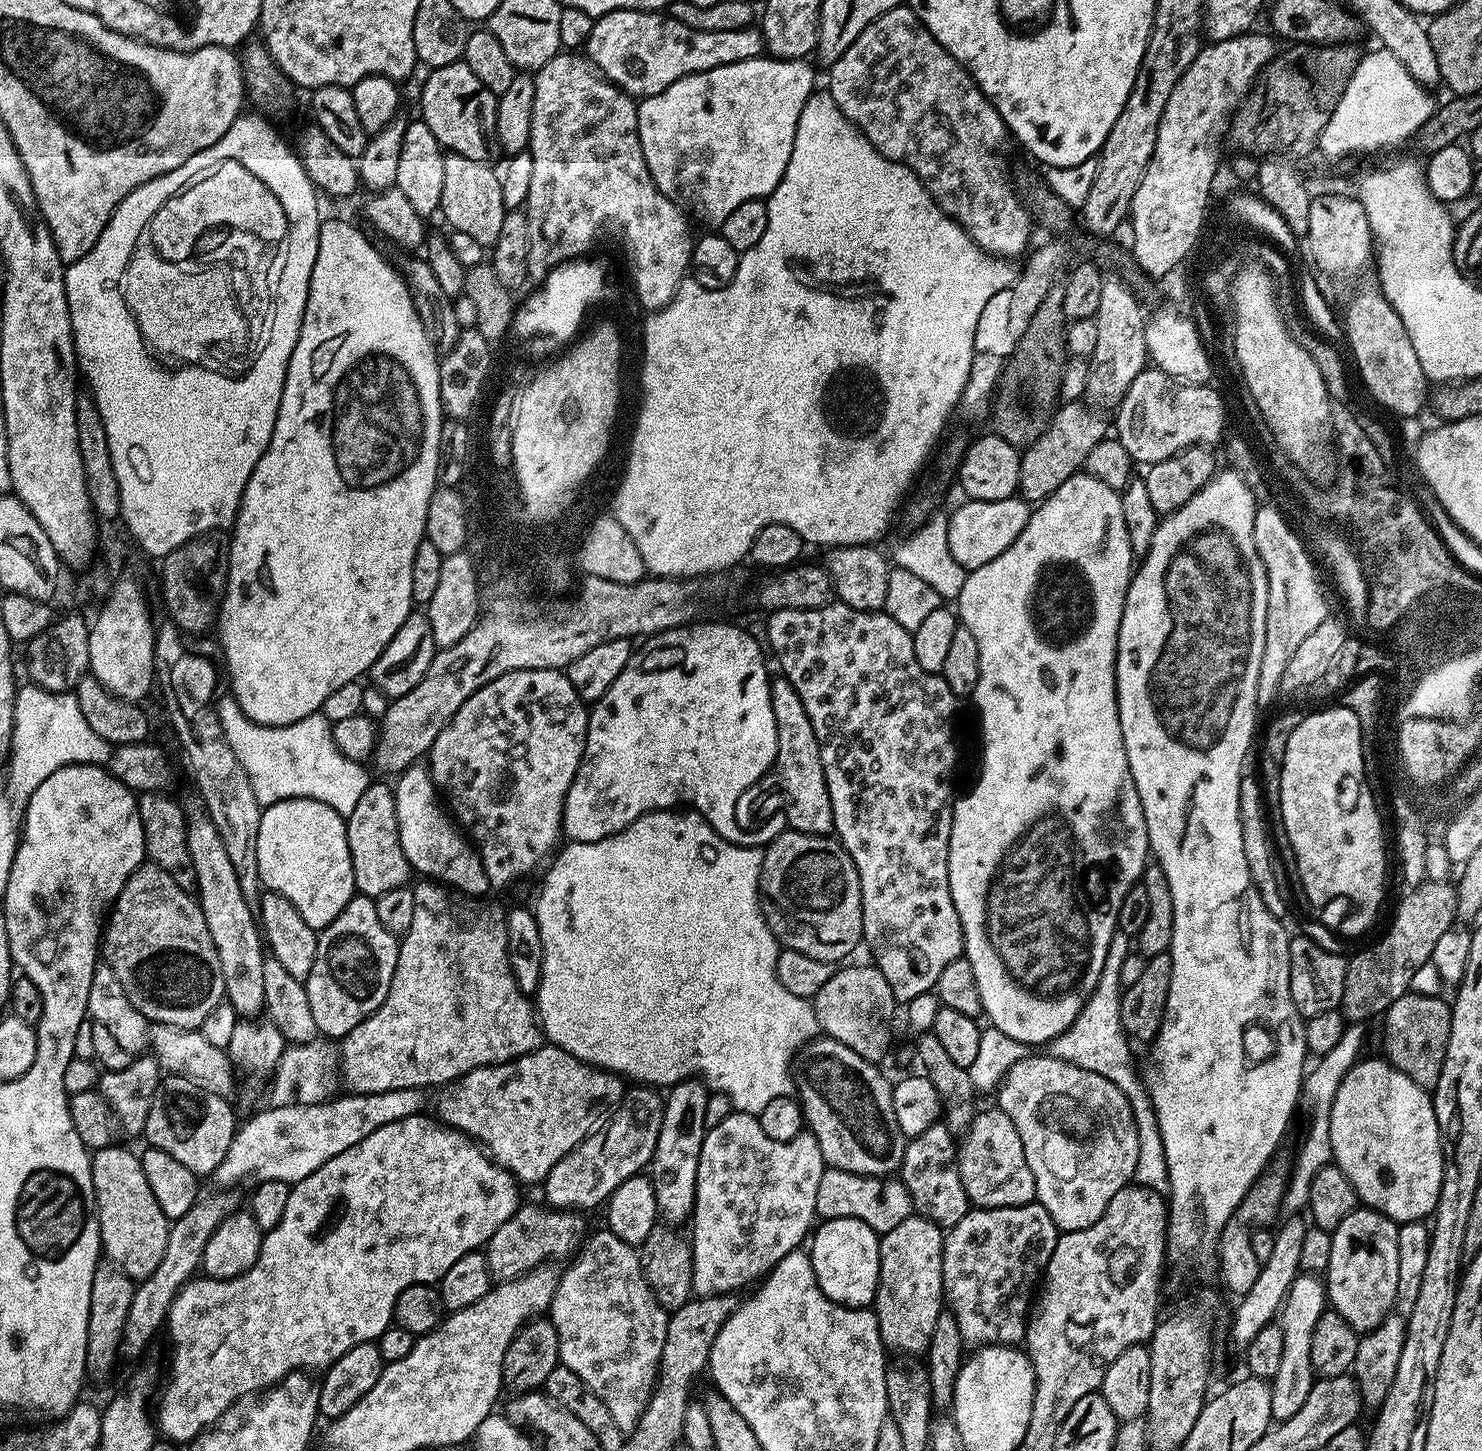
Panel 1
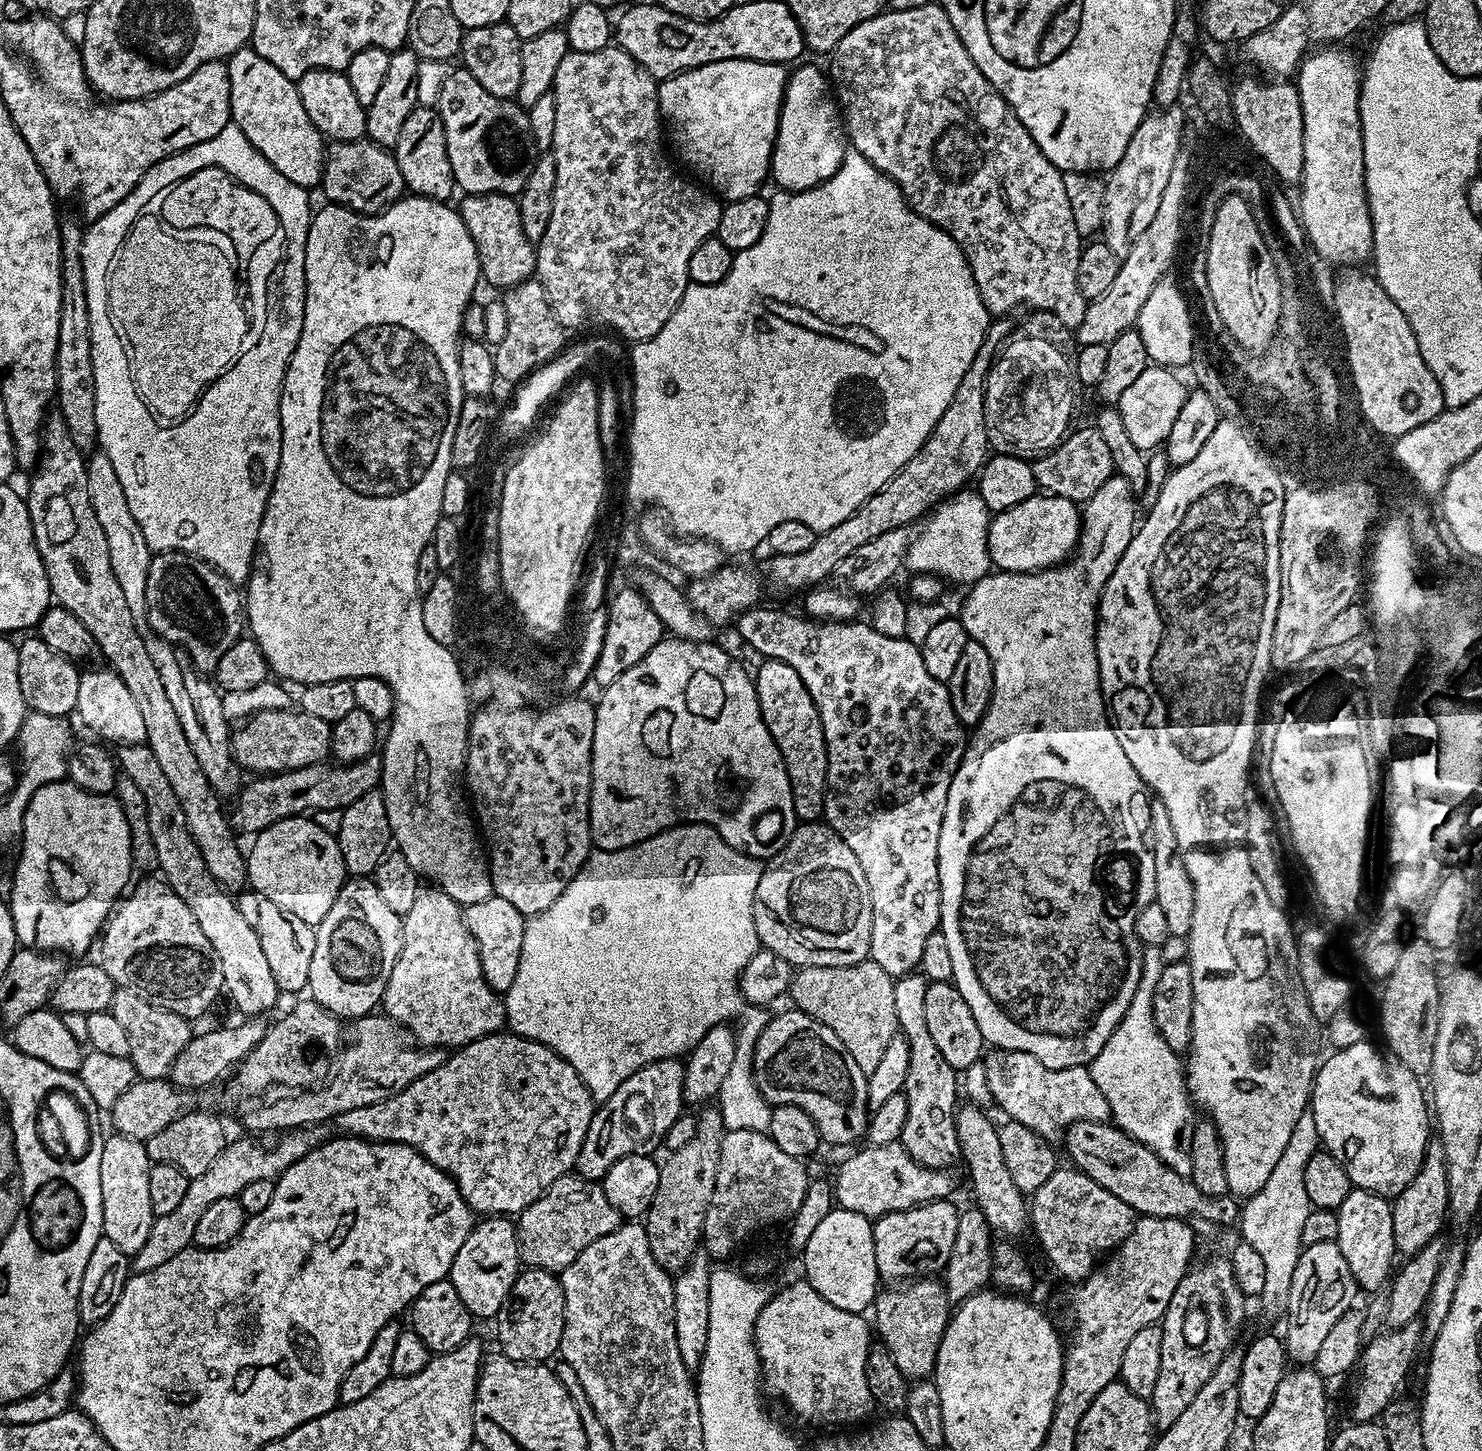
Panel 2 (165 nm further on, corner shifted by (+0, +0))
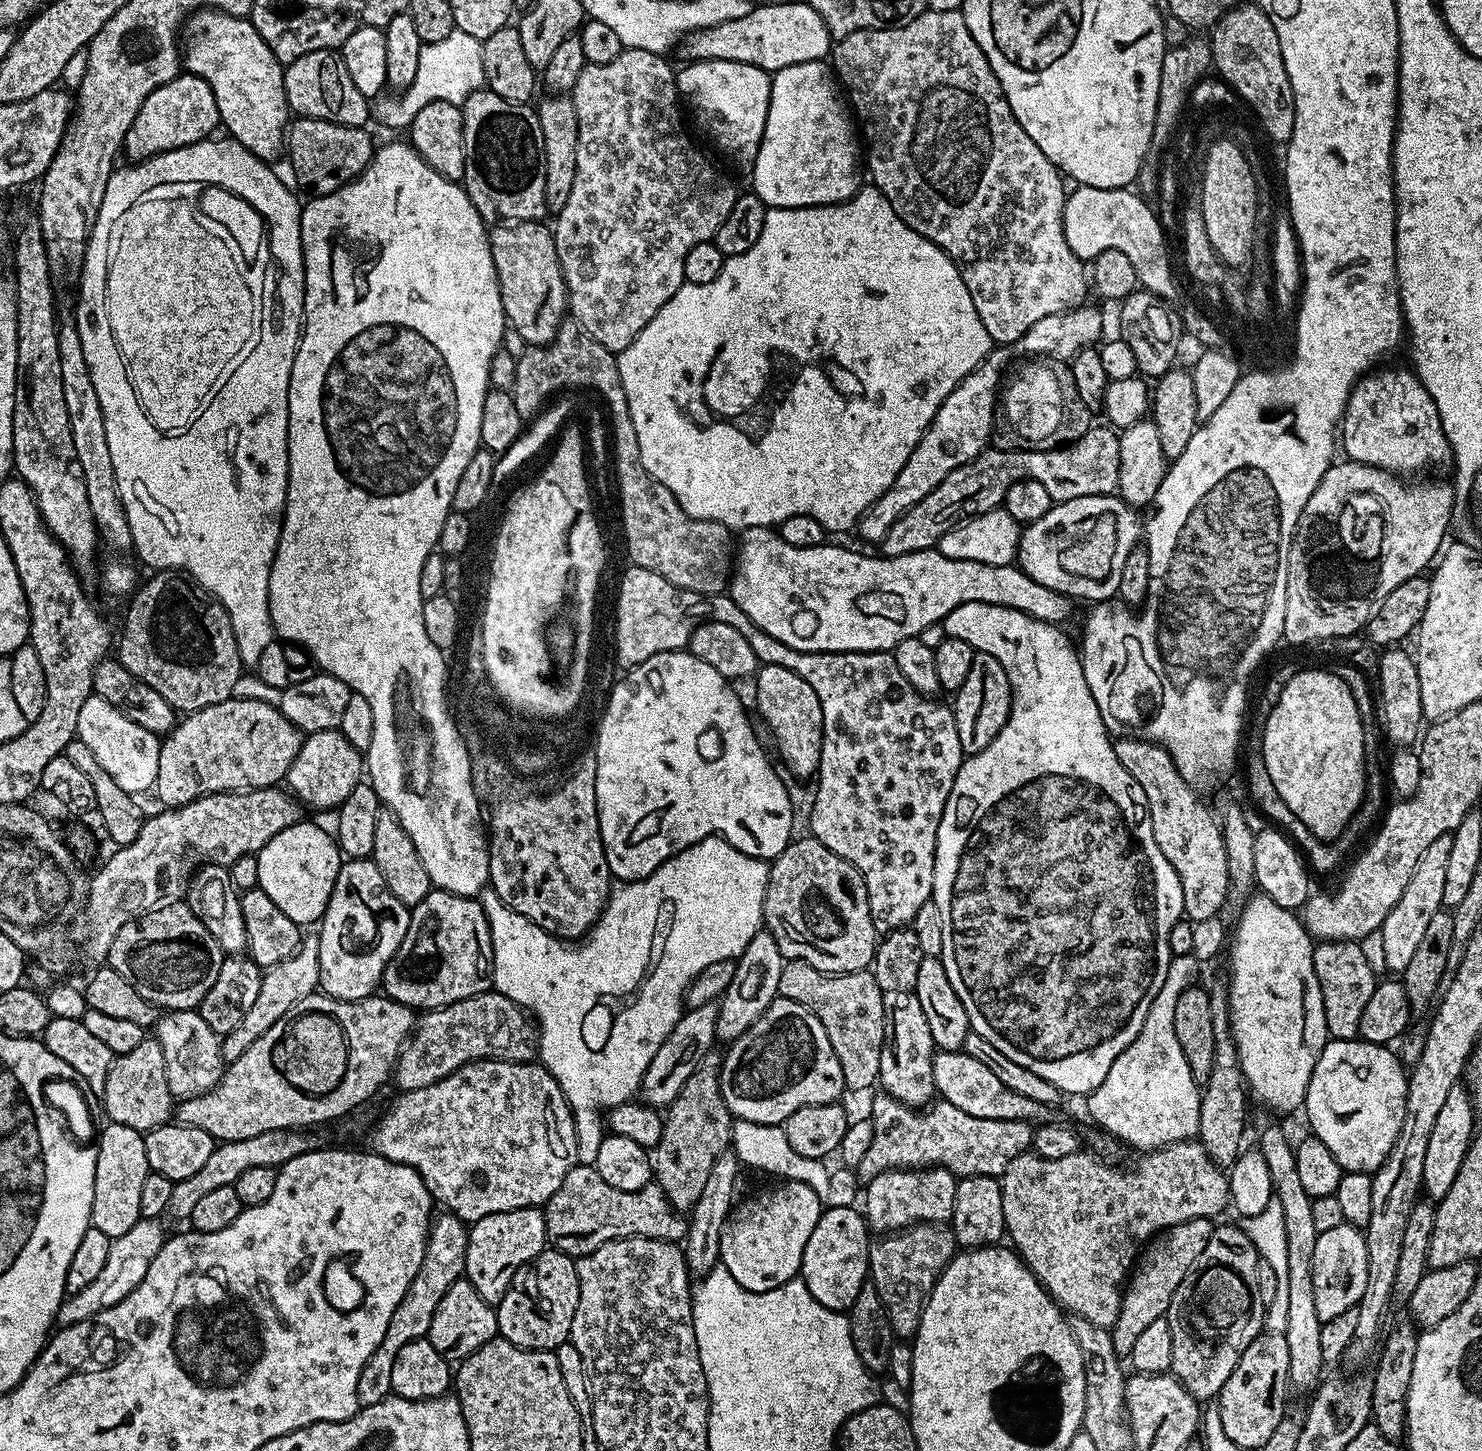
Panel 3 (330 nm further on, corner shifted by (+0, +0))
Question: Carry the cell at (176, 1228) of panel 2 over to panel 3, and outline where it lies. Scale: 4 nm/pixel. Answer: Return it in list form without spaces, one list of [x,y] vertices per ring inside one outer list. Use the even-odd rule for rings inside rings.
[[[142,1218],[134,1226],[130,1226],[130,1230],[126,1230],[126,1234],[115,1237],[110,1246],[110,1255],[106,1257],[106,1266],[102,1266],[98,1278],[94,1278],[94,1282],[90,1282],[90,1286],[86,1286],[86,1290],[73,1292],[65,1299],[56,1312],[56,1324],[60,1326],[81,1324],[84,1320],[91,1320],[102,1310],[122,1302],[122,1298],[126,1298],[126,1294],[130,1294],[138,1286],[138,1282],[142,1282],[142,1278],[146,1278],[146,1270],[150,1266],[150,1262],[154,1262],[158,1250],[162,1250],[166,1231],[164,1232],[160,1223],[159,1219]]]

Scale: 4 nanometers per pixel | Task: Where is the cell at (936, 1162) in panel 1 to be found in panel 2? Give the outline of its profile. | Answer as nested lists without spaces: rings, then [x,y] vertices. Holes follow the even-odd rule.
[[[919,971],[910,972],[906,976],[899,977],[894,986],[894,1014],[898,1014],[896,1026],[898,1032],[904,1036],[909,1044],[910,1050],[909,1066],[907,1067],[903,1089],[906,1098],[906,1122],[902,1126],[902,1134],[898,1142],[904,1147],[906,1154],[910,1154],[910,1158],[914,1158],[914,1162],[918,1162],[927,1168],[948,1170],[953,1167],[951,1164],[955,1160],[957,1163],[960,1151],[960,1143],[958,1143],[956,1134],[956,1109],[958,1107],[956,1076],[958,1076],[958,1072],[957,1069],[950,1066],[950,1062],[946,1062],[946,1058],[942,1058],[938,1046],[934,1043],[934,1037],[926,1027],[926,990],[928,986],[929,981]]]

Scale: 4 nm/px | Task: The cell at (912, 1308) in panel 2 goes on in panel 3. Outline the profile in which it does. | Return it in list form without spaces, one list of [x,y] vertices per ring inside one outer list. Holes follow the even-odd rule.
[[[912,1224],[898,1232],[881,1235],[869,1243],[870,1283],[878,1290],[882,1306],[886,1306],[893,1337],[915,1337],[922,1318],[924,1301],[932,1293],[936,1279],[957,1251],[958,1245],[951,1227],[944,1224]]]

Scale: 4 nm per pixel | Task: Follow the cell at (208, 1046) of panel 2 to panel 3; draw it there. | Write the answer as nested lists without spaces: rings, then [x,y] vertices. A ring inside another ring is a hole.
[[[305,935],[301,939],[300,947],[290,958],[278,962],[263,973],[254,1006],[250,1006],[246,1018],[242,1018],[242,1022],[238,1022],[238,1026],[234,1026],[234,1030],[223,1037],[225,1061],[231,1062],[242,1058],[242,1054],[246,1054],[246,1050],[250,1050],[250,1046],[254,1046],[254,1042],[258,1042],[258,1038],[262,1038],[262,1034],[266,1034],[266,1030],[270,1030],[270,1026],[274,1026],[274,1022],[278,1022],[278,1018],[282,1018],[282,1014],[286,1014],[286,1010],[294,1006],[294,1002],[313,995],[320,988],[319,949],[319,935]]]

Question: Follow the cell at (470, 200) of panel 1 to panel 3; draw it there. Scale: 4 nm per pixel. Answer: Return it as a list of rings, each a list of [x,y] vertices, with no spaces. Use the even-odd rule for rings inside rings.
[[[534,220],[500,222],[490,232],[490,254],[494,258],[505,321],[507,327],[520,333],[528,346],[551,342],[568,312],[568,291],[558,262],[556,237],[546,225]]]

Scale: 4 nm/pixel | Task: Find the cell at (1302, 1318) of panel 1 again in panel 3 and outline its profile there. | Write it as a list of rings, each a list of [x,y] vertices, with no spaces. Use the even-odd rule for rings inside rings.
[[[1344,1223],[1334,1230],[1320,1233],[1314,1242],[1314,1306],[1321,1322],[1338,1318],[1342,1310],[1350,1310],[1360,1303],[1362,1290],[1366,1290],[1366,1242],[1357,1225]]]

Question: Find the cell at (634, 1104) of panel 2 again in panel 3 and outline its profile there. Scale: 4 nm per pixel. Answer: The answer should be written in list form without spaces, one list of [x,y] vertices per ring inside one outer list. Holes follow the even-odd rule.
[[[713,1002],[706,1006],[688,1008],[683,1016],[678,1018],[674,1030],[658,1046],[658,1054],[650,1058],[650,1066],[640,1080],[639,1099],[652,1109],[664,1110],[678,1097],[678,1092],[685,1085],[690,1074],[696,1070],[704,1055],[717,1043],[716,1023],[718,1022],[719,1003]]]

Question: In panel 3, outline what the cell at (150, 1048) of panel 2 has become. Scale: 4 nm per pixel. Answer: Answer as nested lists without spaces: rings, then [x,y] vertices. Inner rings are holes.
[[[165,1011],[154,1025],[154,1039],[162,1046],[162,1058],[166,1058],[166,1082],[177,1101],[206,1094],[224,1075],[226,1061],[221,1037],[206,1026],[199,1011]]]

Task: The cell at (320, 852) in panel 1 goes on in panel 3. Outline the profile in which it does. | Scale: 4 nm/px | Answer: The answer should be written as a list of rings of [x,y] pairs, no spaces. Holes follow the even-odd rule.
[[[297,822],[286,826],[262,850],[256,853],[258,862],[258,886],[296,924],[315,925],[324,919],[324,911],[330,902],[334,882],[342,863],[340,845],[336,843],[333,833],[316,824]]]

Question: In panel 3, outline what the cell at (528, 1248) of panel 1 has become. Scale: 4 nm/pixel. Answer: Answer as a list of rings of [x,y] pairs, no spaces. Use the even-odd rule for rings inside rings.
[[[590,1164],[573,1166],[542,1211],[547,1243],[573,1258],[590,1254],[606,1242],[624,1240],[627,1236],[680,1242],[688,1235],[685,1213],[672,1207],[657,1183],[650,1182],[642,1190],[633,1192],[614,1190],[610,1182],[602,1182],[602,1174]]]

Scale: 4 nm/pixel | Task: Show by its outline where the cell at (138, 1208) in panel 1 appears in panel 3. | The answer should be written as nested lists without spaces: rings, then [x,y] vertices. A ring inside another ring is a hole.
[[[111,1122],[99,1129],[98,1162],[94,1174],[94,1202],[92,1203],[91,1227],[113,1238],[126,1234],[130,1226],[142,1219],[138,1202],[142,1198],[142,1182],[148,1177],[146,1146],[143,1135],[130,1126]]]

